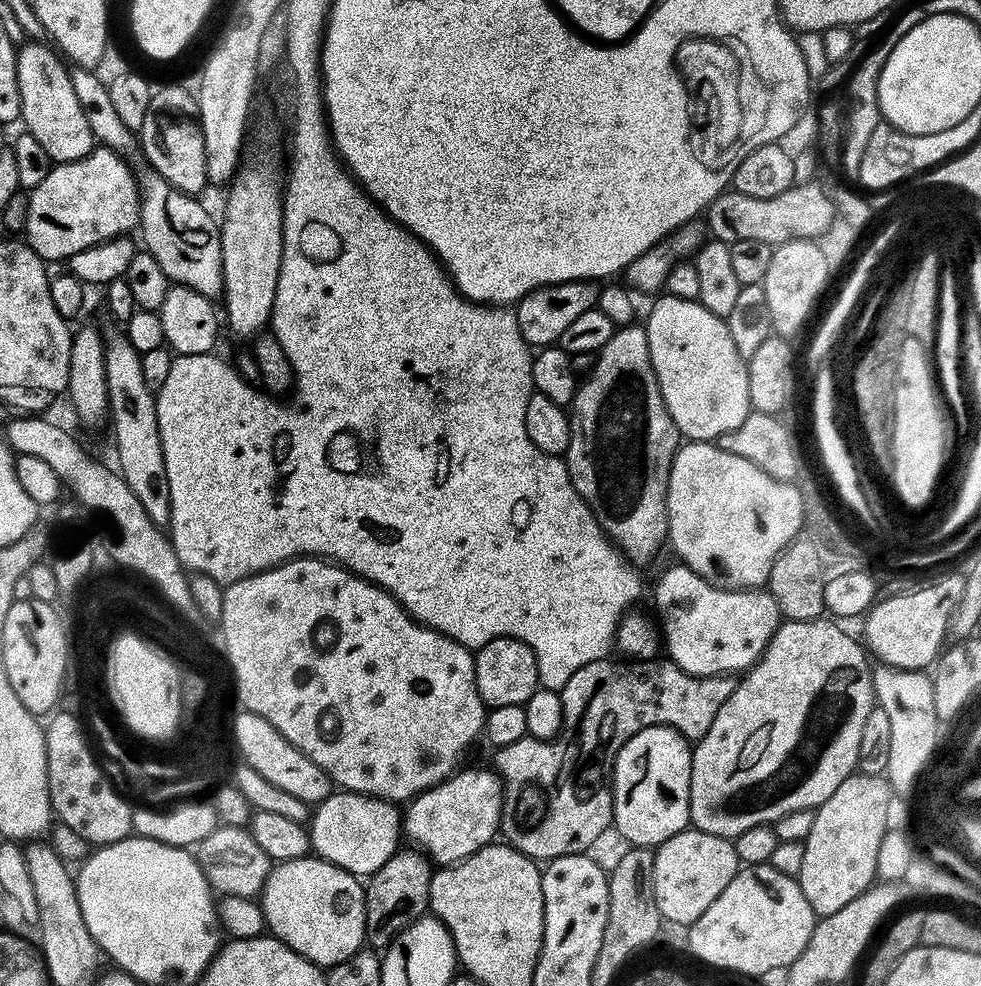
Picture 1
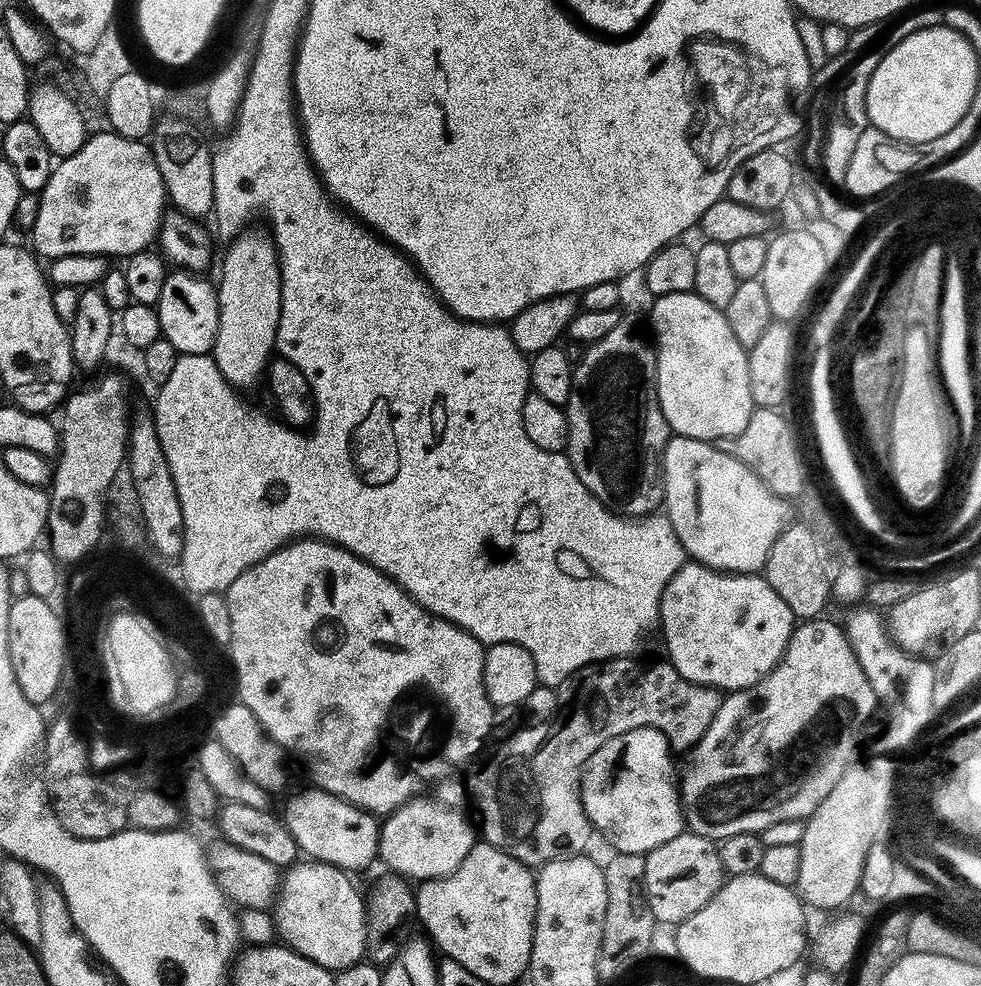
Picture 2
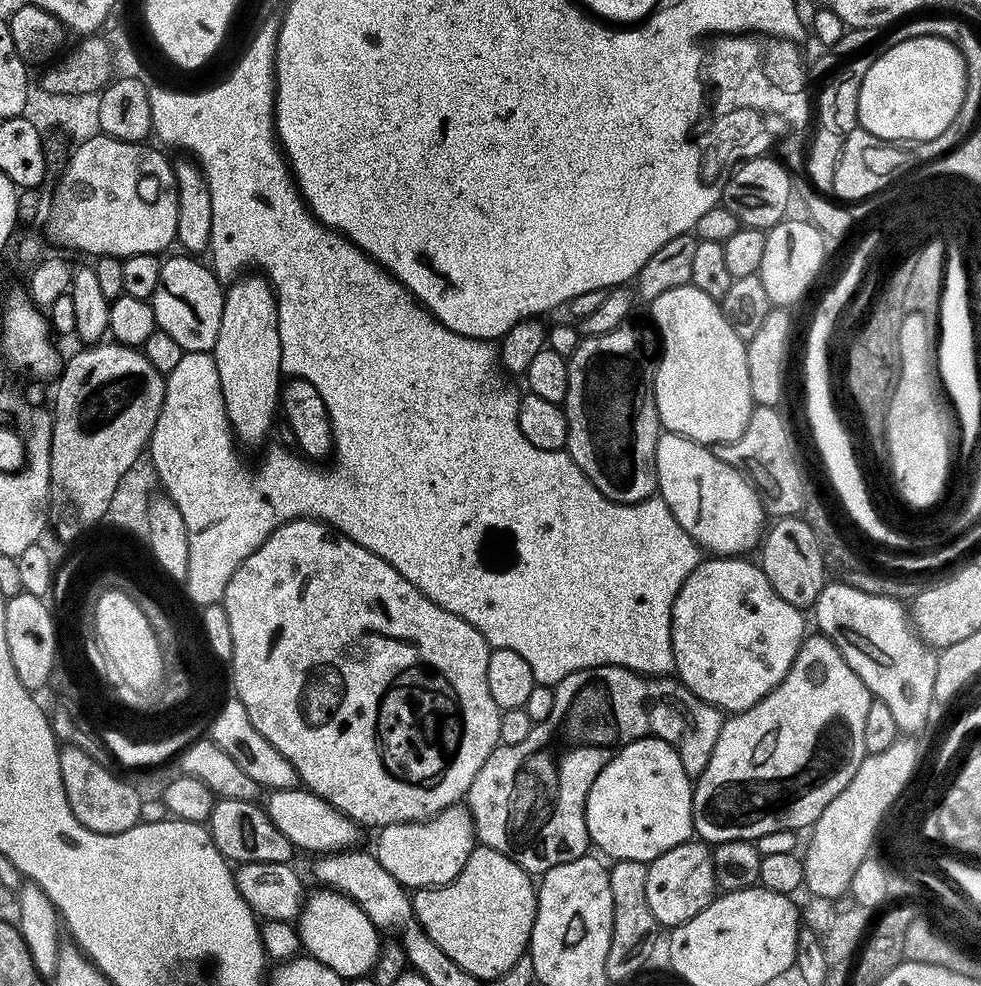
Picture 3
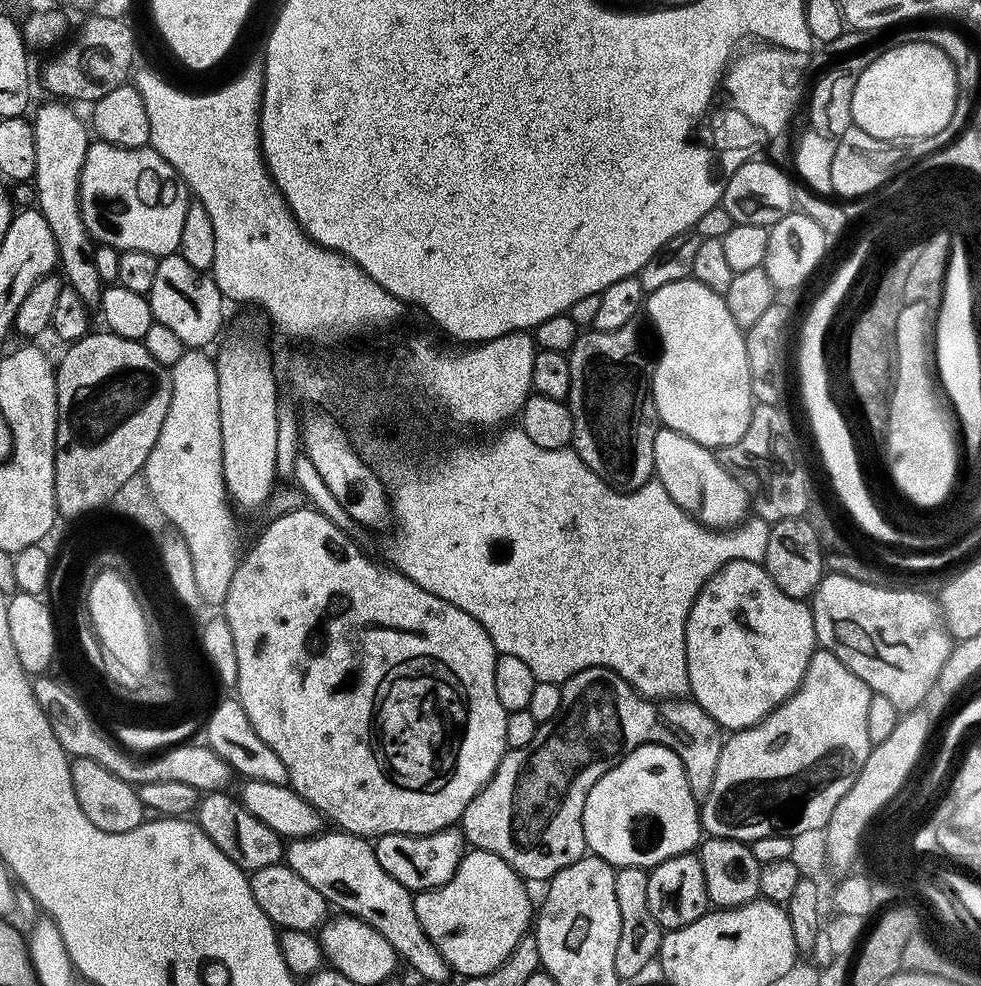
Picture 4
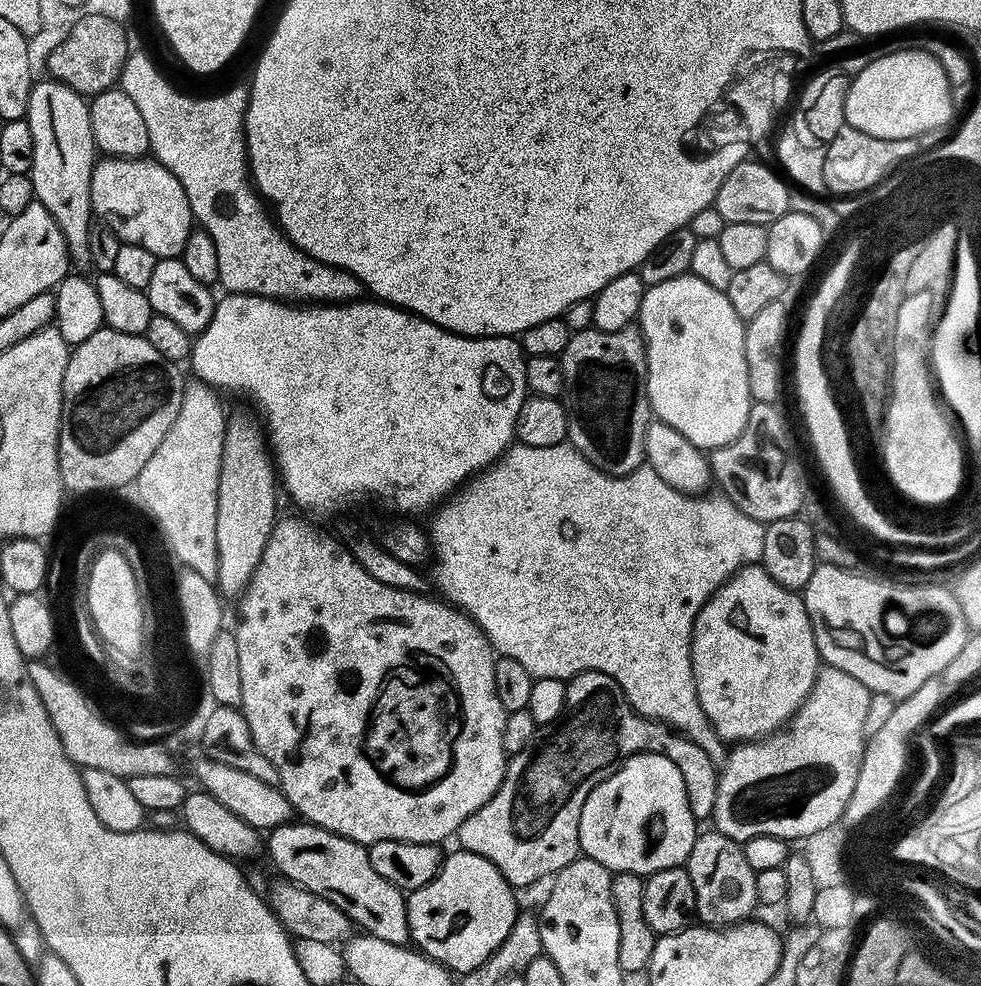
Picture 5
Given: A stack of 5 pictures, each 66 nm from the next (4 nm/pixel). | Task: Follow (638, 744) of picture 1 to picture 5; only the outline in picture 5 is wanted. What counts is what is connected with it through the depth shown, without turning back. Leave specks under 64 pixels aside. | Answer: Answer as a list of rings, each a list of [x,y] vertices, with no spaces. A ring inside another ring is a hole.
[[[650,751],[639,752],[636,756],[632,756],[617,772],[610,774],[610,778],[606,778],[598,786],[594,786],[594,790],[590,790],[590,794],[586,798],[586,806],[582,806],[582,818],[578,822],[578,838],[580,839],[580,851],[583,855],[590,857],[602,866],[606,866],[609,872],[613,874],[633,872],[645,878],[658,870],[681,867],[687,861],[697,835],[698,821],[695,814],[690,810],[690,802],[686,798],[686,782],[682,782],[682,770],[678,770],[678,766],[674,762],[670,762],[670,758]]]

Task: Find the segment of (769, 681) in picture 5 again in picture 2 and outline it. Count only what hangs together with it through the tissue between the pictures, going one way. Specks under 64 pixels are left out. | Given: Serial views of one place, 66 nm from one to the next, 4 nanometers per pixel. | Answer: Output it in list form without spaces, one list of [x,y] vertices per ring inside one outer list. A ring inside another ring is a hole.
[[[686,562],[662,590],[658,628],[664,631],[667,663],[672,664],[682,678],[724,694],[753,688],[768,674],[780,661],[793,627],[790,606],[786,606],[763,575],[755,572],[715,572],[705,564]]]

